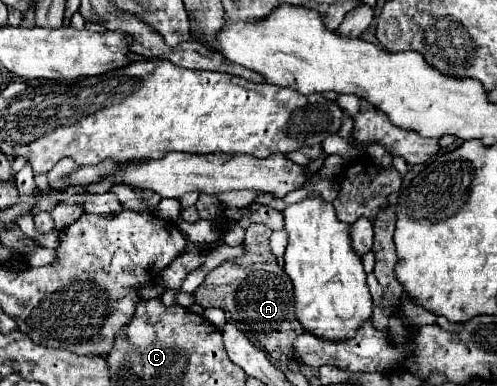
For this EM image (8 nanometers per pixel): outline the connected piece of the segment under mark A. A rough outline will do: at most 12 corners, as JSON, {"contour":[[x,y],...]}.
{"contour":[[247,227],[247,255],[207,273],[203,307],[259,341],[275,363],[305,333],[267,227]]}

